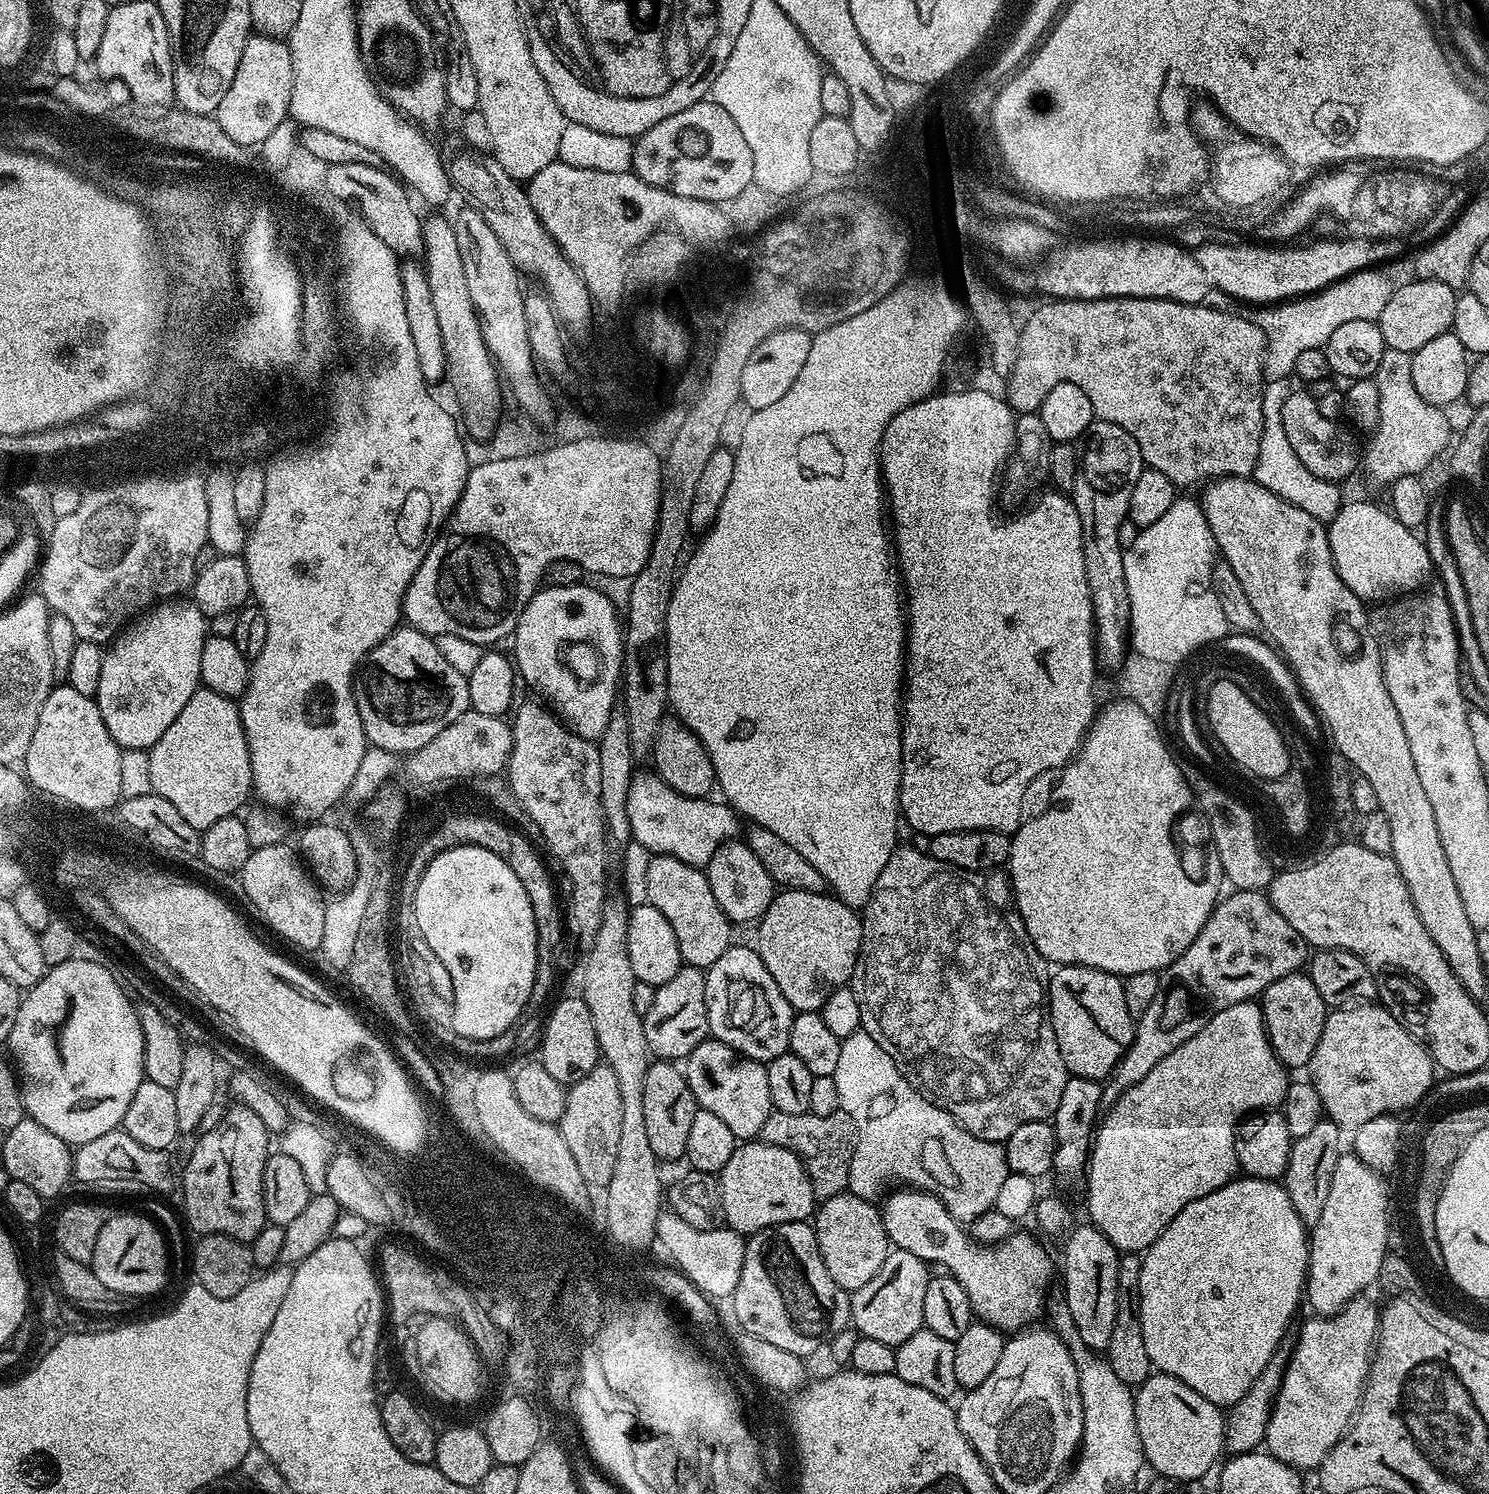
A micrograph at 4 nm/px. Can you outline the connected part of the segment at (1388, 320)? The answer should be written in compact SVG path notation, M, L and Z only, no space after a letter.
M1409 279L1401 288L1395 289L1386 302L1379 318L1385 348L1417 352L1438 338L1438 334L1449 331L1454 322L1454 302L1458 295L1457 289L1446 286L1446 282L1437 280Z

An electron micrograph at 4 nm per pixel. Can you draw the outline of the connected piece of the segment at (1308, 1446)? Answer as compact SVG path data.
M1367 1295L1352 1299L1341 1312L1331 1318L1313 1315L1300 1328L1296 1349L1291 1349L1288 1367L1272 1403L1272 1417L1264 1435L1266 1451L1283 1464L1297 1470L1319 1469L1330 1450L1338 1443L1356 1419L1360 1399L1364 1396L1364 1383L1368 1380L1368 1368L1372 1364L1376 1346L1376 1334L1380 1331L1380 1308Z

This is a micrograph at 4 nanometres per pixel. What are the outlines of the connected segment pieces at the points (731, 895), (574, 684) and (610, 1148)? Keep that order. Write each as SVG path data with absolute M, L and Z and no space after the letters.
M729 838L718 846L718 850L714 850L714 858L710 858L710 862L706 865L706 875L710 882L710 890L714 890L718 906L722 906L722 914L726 914L726 918L736 926L748 924L751 920L752 923L759 921L760 917L766 914L770 902L778 891L778 885L772 881L770 874L766 874L766 869L762 866L762 862L758 862L754 850L750 850L747 843L738 838Z
M584 582L570 586L541 587L532 595L518 618L515 640L514 667L519 679L537 688L545 696L543 699L554 709L555 715L571 725L583 740L599 741L610 722L613 709L617 707L624 667L622 616L616 613L611 598Z
M597 1063L578 1083L567 1089L566 1108L558 1127L571 1157L578 1166L582 1178L593 1189L607 1189L614 1174L614 1162L618 1159L618 1126L622 1122L622 1094L618 1090L618 1078L607 1063Z

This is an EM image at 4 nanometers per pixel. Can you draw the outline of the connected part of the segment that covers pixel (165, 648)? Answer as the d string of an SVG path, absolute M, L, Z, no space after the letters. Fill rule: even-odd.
M160 602L133 619L107 645L95 702L121 749L151 750L201 687L206 617L194 602Z

